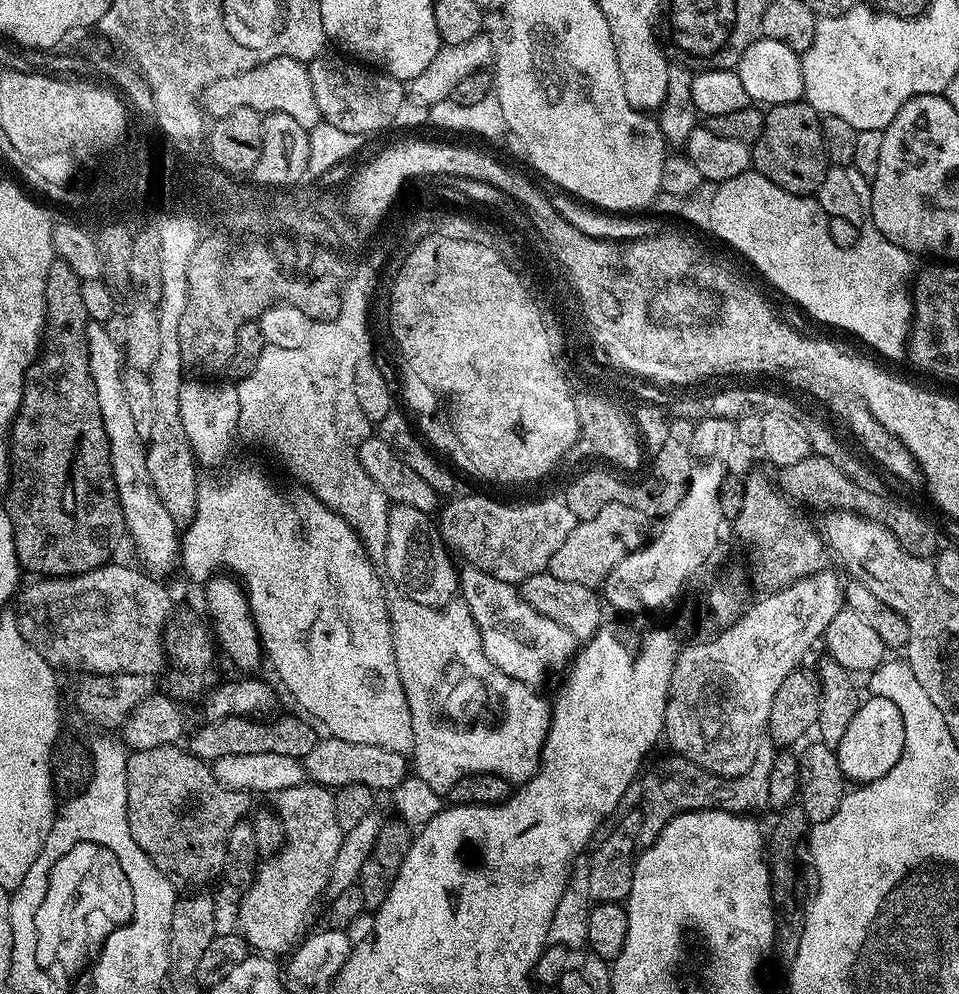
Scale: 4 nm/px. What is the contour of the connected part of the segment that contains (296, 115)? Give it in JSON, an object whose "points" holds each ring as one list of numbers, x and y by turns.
{"points":[[279,56,268,60,268,68,260,72,250,70,228,78,228,84,209,84,202,96,202,104,209,117,215,118,235,108,252,108,255,112,281,112,290,114,298,126,311,130,321,122,320,111,314,102,314,90,308,81,308,69,296,62,286,63]]}

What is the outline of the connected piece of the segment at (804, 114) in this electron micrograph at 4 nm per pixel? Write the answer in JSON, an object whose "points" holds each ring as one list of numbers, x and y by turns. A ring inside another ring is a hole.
{"points":[[803,99,785,104,771,105,764,112,764,125,762,134,751,145,752,168,762,173,770,182,777,184,782,190,786,190,795,196,812,196,820,188,824,176,830,167,828,153,824,146,824,124,820,113,816,112]]}

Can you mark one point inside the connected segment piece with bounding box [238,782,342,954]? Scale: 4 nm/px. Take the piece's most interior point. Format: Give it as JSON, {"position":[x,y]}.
{"position":[281,894]}

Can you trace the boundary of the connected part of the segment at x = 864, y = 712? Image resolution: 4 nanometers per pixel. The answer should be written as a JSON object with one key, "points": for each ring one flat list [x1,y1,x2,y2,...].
{"points":[[869,695,854,714,846,735,834,751,845,781,863,786,873,784,878,778,894,770,894,762,902,758,905,742,906,726,902,722,902,710,898,710,898,706,890,702,890,698]]}

